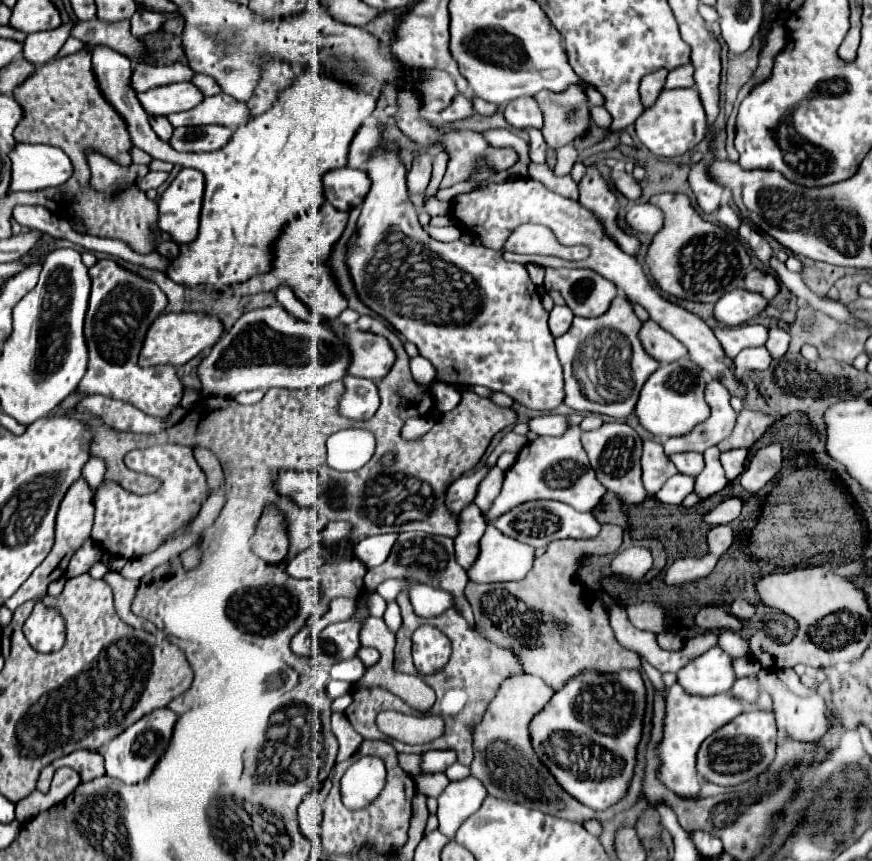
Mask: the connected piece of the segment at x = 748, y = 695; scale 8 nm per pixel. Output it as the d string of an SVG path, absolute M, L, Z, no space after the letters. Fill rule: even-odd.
M750 676L750 678L740 678L736 680L734 688L732 688L732 694L738 698L738 700L744 700L746 704L754 704L758 700L758 694L760 694L760 682L756 676Z

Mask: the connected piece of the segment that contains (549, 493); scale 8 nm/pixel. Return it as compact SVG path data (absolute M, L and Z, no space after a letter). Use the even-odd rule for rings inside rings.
M572 426L564 436L540 436L520 450L518 460L506 472L502 492L494 500L486 518L496 520L496 516L502 516L504 512L508 512L508 508L514 508L516 504L528 500L560 500L572 504L572 508L576 508L578 512L592 512L600 504L604 494L606 488L596 480L596 472L592 470L588 456L580 444L580 428Z

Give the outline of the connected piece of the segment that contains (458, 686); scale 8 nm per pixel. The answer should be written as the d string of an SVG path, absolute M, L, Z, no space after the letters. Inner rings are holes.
M448 608L444 614L436 618L420 618L414 614L414 628L422 624L432 624L440 632L444 632L450 642L452 642L452 654L448 664L438 670L436 674L426 676L426 680L432 680L432 690L436 692L436 702L430 708L430 714L444 716L446 722L446 732L440 736L440 740L428 742L424 746L406 746L402 742L390 740L390 744L398 752L414 752L414 754L424 754L428 750L456 750L458 752L458 762L464 766L470 766L474 752L472 752L472 734L474 728L480 724L490 700L496 696L500 684L508 676L518 676L524 674L520 660L516 660L516 654L512 654L508 648L502 648L490 640L484 640L484 636L476 630L474 624L468 624L454 608Z

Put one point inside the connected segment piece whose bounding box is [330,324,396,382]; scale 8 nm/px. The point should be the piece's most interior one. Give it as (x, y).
(372, 357)

